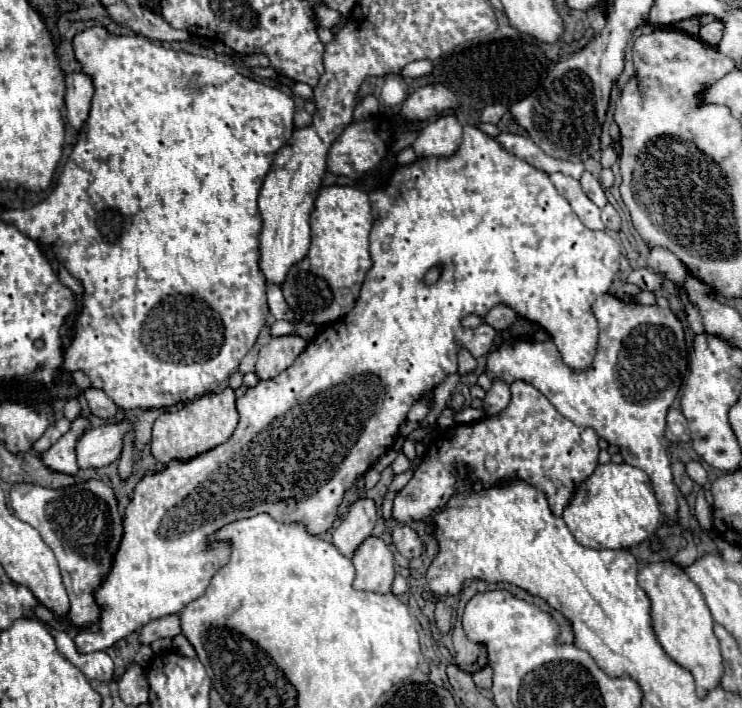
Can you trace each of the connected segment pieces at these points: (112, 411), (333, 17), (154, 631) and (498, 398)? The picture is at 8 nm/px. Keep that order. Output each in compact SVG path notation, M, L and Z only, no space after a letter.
M89 387L85 391L85 399L89 403L89 409L93 415L101 417L101 419L109 419L109 417L115 417L117 415L117 407L115 403L105 395L105 391L101 389L95 389L95 387Z
M319 7L319 17L317 17L317 23L321 27L333 27L339 19L339 11L333 11L333 9L327 9L327 7Z
M167 615L161 619L155 619L151 623L147 623L141 633L139 633L139 643L142 645L151 645L153 641L161 639L161 637L175 637L181 633L181 623L177 615Z
M501 379L493 381L491 389L487 391L485 399L483 399L483 411L487 415L495 415L495 413L501 413L507 405L509 405L509 399L511 399L511 391L509 391L509 385Z

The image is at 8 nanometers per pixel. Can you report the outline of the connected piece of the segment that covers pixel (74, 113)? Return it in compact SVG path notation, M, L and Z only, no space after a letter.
M69 73L65 75L67 83L67 97L65 97L65 107L67 107L67 121L75 131L79 131L89 117L89 107L93 99L93 83L85 73Z

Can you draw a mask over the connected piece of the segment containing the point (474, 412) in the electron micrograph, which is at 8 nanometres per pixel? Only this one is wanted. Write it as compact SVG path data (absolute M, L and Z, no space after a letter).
M463 407L459 413L453 415L453 421L455 423L473 423L473 421L479 421L483 419L485 413L481 409L475 409L475 407Z

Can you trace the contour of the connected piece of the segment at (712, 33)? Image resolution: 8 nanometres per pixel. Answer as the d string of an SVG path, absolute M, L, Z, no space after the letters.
M713 21L713 23L707 23L707 25L701 25L699 29L699 39L709 45L709 47L717 47L719 41L721 41L721 33L723 31L723 23L721 21Z

